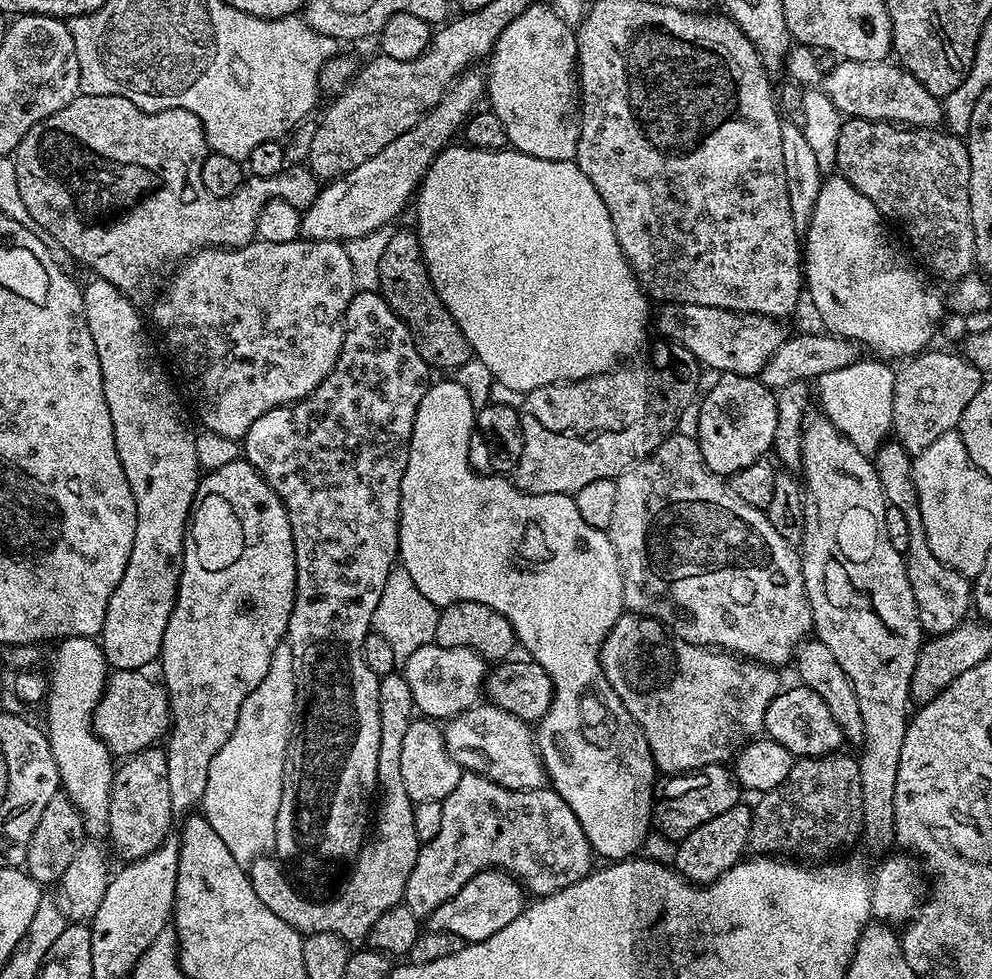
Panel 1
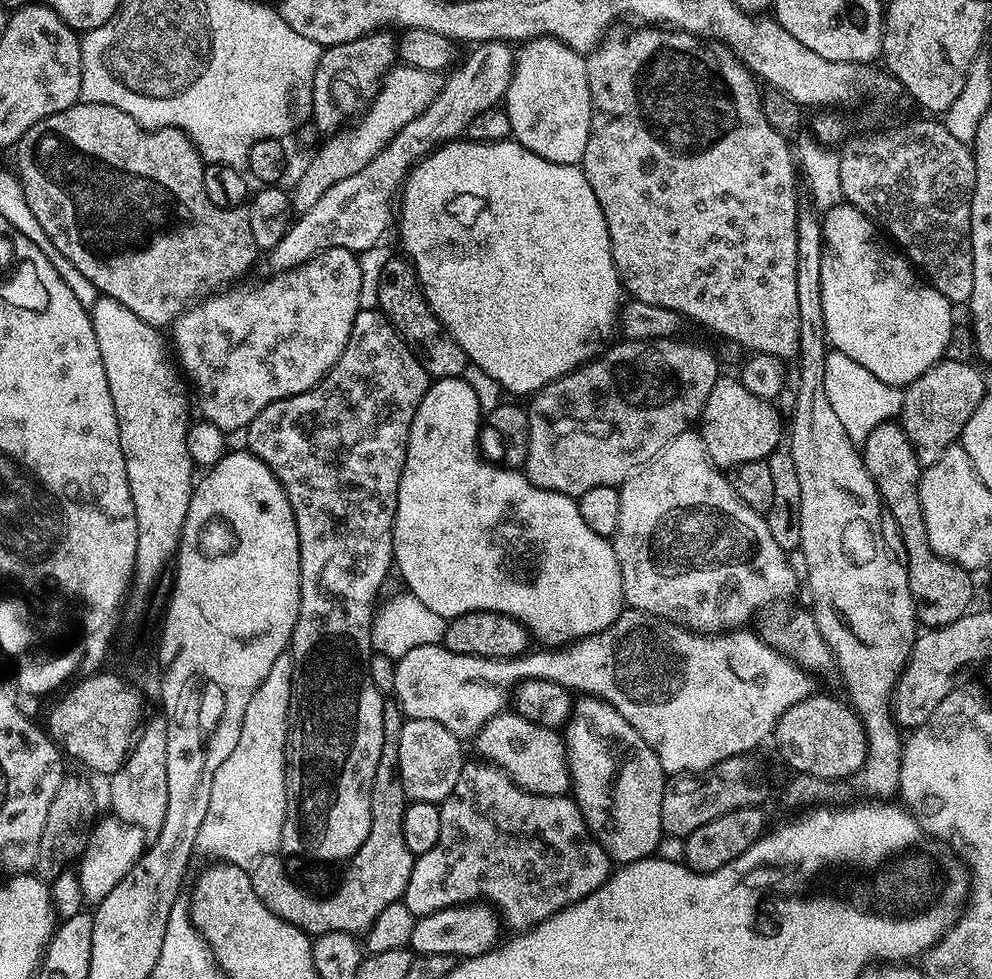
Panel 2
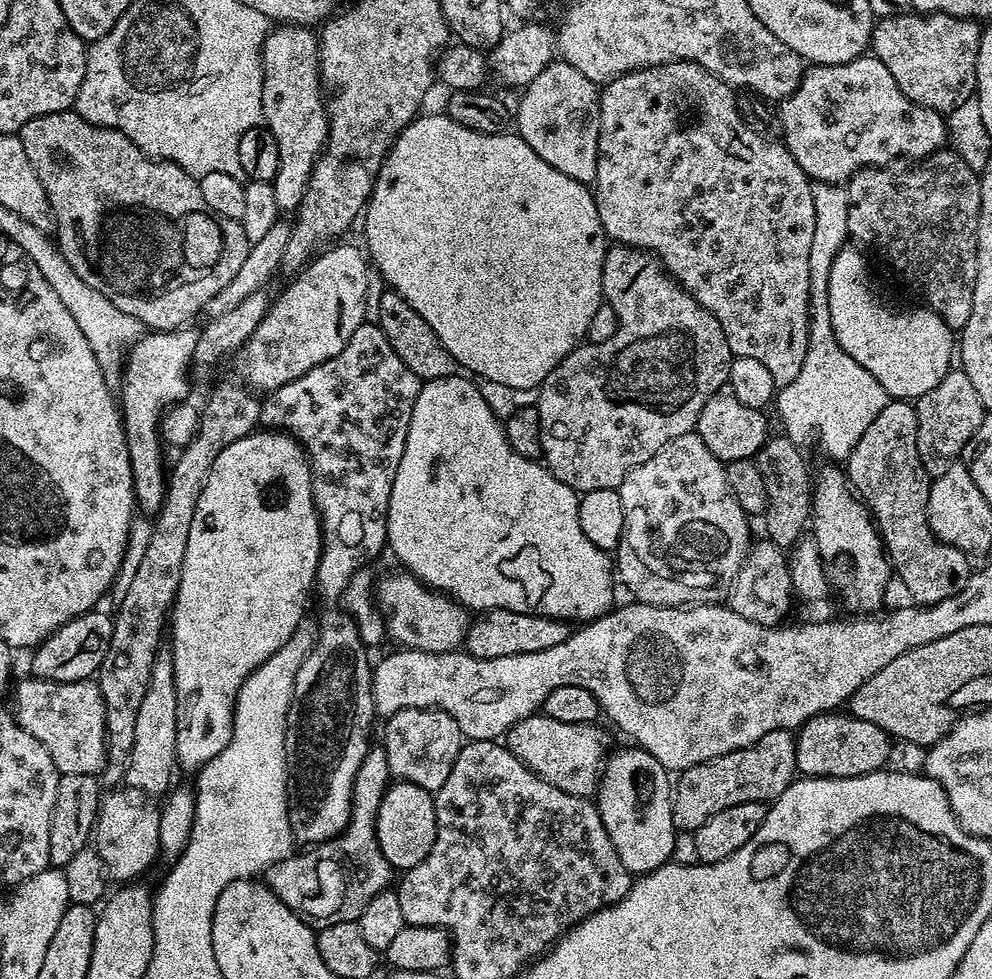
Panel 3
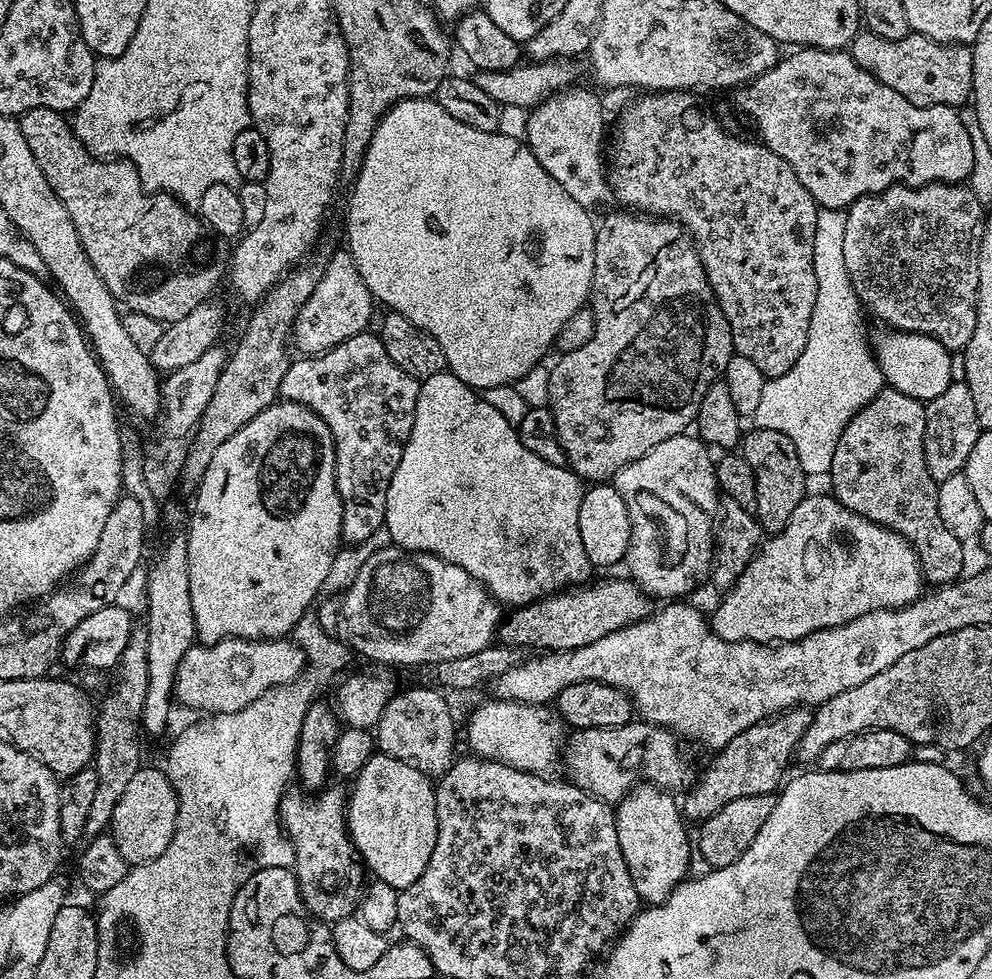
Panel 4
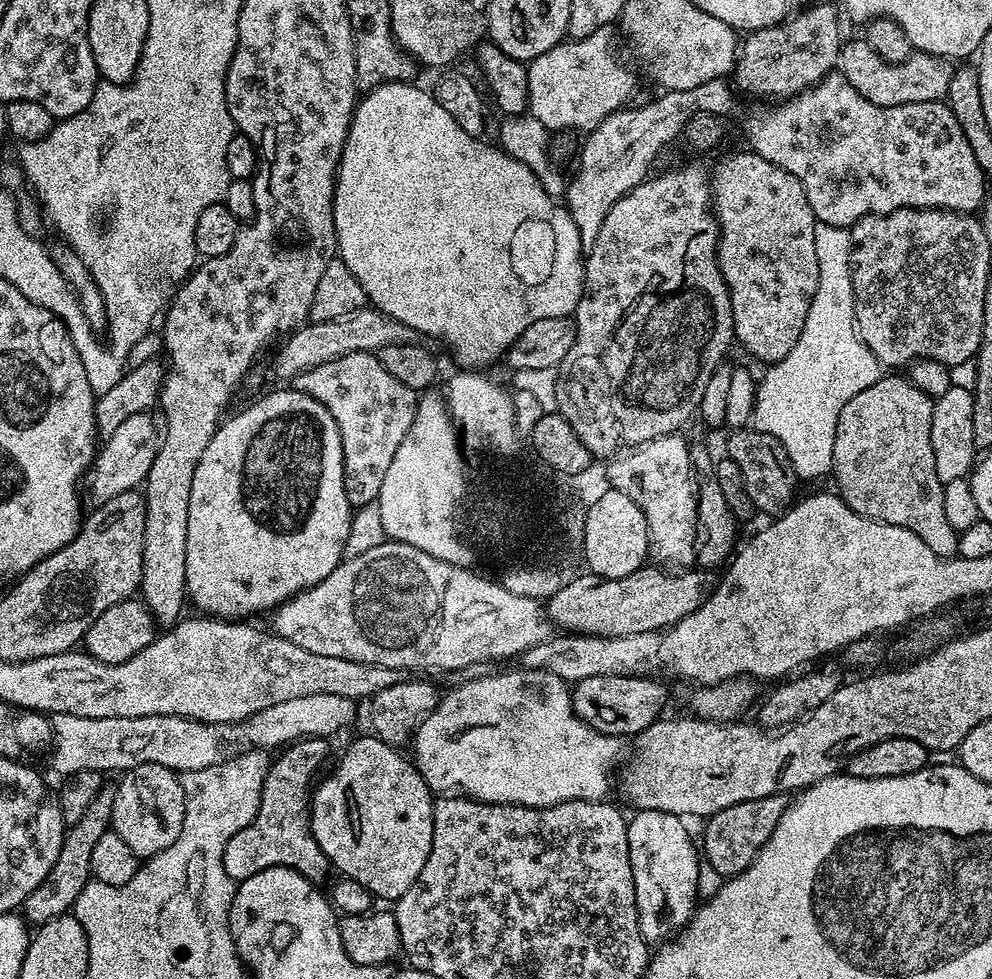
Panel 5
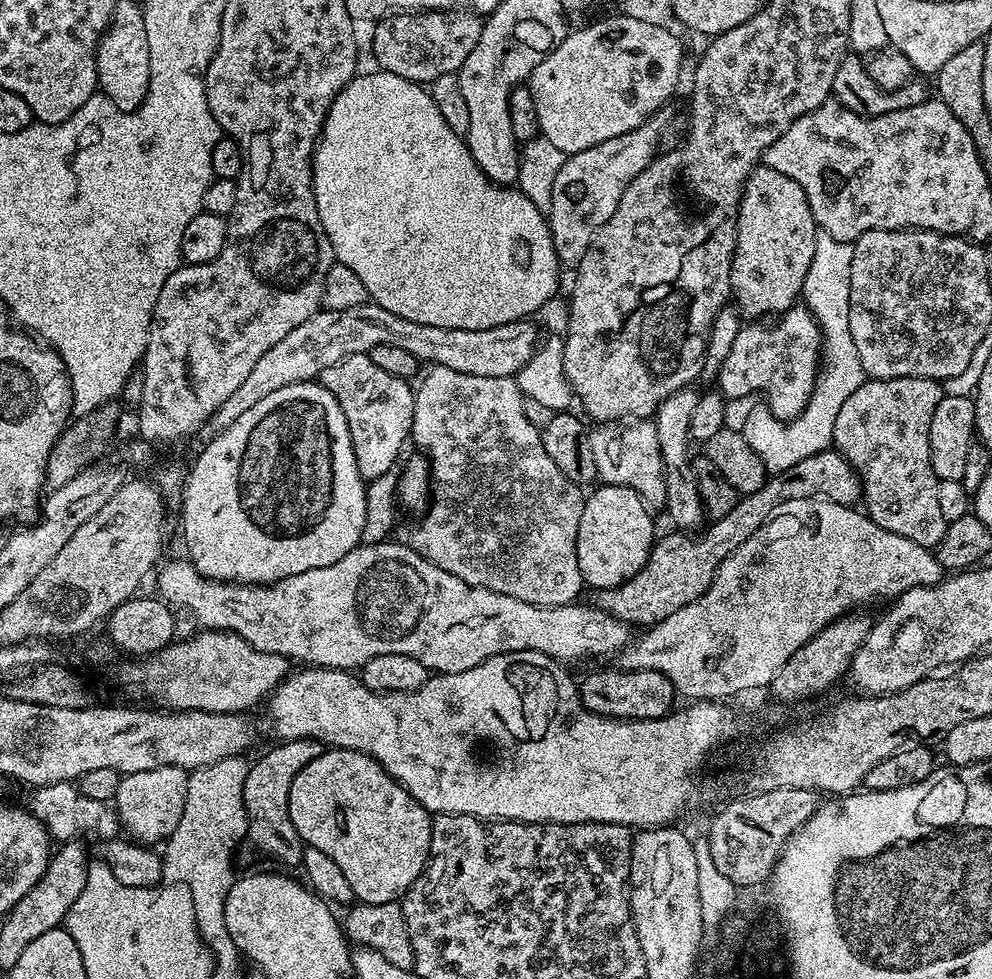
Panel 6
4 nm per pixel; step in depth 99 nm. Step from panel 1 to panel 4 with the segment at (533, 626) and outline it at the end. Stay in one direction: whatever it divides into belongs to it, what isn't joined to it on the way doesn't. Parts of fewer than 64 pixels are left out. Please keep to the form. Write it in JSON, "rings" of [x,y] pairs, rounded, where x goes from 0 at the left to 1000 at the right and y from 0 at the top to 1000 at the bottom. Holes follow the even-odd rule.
{"rings":[[[449,378],[423,388],[423,401],[417,419],[417,435],[413,439],[413,447],[407,453],[405,472],[401,472],[401,480],[397,480],[397,488],[393,488],[393,501],[389,505],[387,538],[395,547],[396,557],[409,560],[412,564],[433,564],[438,568],[445,568],[458,578],[466,578],[466,582],[470,582],[477,592],[482,593],[499,613],[504,614],[505,618],[539,617],[557,605],[572,602],[574,599],[588,598],[591,592],[589,587],[595,584],[587,550],[583,545],[583,517],[587,517],[590,502],[590,491],[576,478],[569,474],[555,474],[542,468],[538,460],[530,460],[530,456],[526,456],[524,450],[523,440],[498,415],[494,415],[487,403],[482,402],[481,397],[466,390],[457,380]],[[646,799],[636,805],[620,822],[621,848],[623,850],[623,864],[627,864],[627,876],[631,876],[631,885],[635,889],[635,897],[639,901],[639,909],[645,914],[650,924],[666,923],[682,905],[694,895],[694,882],[700,862],[694,858],[694,846],[684,820],[677,818],[678,810],[661,804],[656,799]]]}

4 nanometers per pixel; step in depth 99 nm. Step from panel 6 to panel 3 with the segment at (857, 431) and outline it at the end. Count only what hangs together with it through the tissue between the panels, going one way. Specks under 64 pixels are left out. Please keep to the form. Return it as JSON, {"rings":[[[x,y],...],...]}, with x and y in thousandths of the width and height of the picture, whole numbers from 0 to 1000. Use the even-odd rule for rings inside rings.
{"rings":[[[896,408],[895,414],[873,435],[873,443],[865,447],[865,456],[855,465],[853,471],[853,485],[855,493],[859,495],[859,502],[867,508],[879,524],[879,529],[891,554],[893,567],[901,577],[901,584],[907,587],[911,601],[920,618],[945,617],[954,615],[962,607],[974,599],[982,583],[981,577],[976,577],[977,565],[966,562],[954,554],[950,554],[938,541],[935,532],[935,510],[940,499],[940,490],[933,484],[929,468],[925,464],[923,448],[925,447],[925,427],[923,418],[914,409]]]}

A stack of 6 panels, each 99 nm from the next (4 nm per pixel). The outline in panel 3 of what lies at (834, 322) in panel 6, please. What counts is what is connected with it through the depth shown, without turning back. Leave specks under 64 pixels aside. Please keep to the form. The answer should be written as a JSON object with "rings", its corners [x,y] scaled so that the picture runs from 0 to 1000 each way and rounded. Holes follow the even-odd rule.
{"rings":[[[820,187],[819,197],[821,198],[821,243],[817,247],[817,296],[815,297],[815,356],[813,358],[813,370],[808,370],[808,378],[800,390],[789,393],[781,401],[780,418],[786,424],[786,433],[789,444],[794,445],[801,454],[814,455],[814,449],[823,449],[827,458],[836,466],[836,471],[851,472],[855,465],[865,456],[865,447],[873,443],[873,435],[889,423],[889,419],[895,414],[897,408],[893,398],[849,353],[845,353],[845,345],[839,336],[837,329],[837,313],[835,312],[835,289],[838,286],[838,273],[842,270],[842,264],[847,256],[856,248],[855,240],[855,193],[846,188],[825,188]]]}

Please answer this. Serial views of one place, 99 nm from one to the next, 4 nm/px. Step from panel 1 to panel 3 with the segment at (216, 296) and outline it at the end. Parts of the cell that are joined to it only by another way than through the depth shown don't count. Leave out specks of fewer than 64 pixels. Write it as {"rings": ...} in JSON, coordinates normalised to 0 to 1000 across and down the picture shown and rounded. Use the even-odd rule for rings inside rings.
{"rings":[[[355,249],[334,253],[311,266],[299,281],[303,282],[294,287],[279,306],[273,307],[264,329],[242,355],[244,388],[251,397],[263,396],[263,401],[269,402],[288,394],[288,390],[296,390],[296,386],[304,386],[304,382],[317,378],[317,374],[343,361],[345,353],[353,349],[353,341],[369,329],[372,267],[368,258]]]}

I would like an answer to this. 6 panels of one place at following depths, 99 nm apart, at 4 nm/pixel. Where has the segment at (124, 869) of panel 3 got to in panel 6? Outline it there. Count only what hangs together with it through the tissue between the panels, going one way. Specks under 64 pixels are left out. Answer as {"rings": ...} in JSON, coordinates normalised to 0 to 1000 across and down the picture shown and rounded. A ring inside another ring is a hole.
{"rings":[[[159,782],[139,791],[122,792],[115,824],[124,849],[146,864],[160,863],[160,858],[161,861],[168,859],[186,841],[185,828],[191,824],[188,819],[190,794],[186,785],[175,782]]]}

